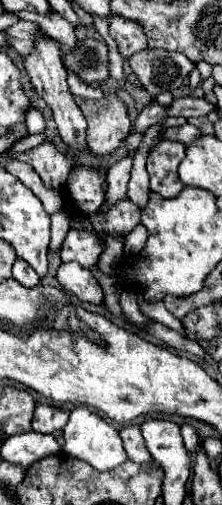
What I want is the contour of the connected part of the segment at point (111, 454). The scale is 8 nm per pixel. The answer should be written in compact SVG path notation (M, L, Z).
M79 406L71 412L69 422L63 428L63 438L65 438L65 446L63 446L65 454L91 464L97 470L111 470L127 460L119 432L109 422L105 422L99 414L89 412L89 408L85 406Z

